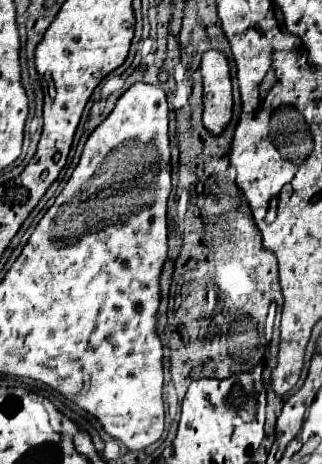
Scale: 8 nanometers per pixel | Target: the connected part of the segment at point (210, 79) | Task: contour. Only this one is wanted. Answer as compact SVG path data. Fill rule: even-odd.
M208 50L202 56L204 78L204 126L212 134L220 134L232 120L232 80L230 62L224 52Z

